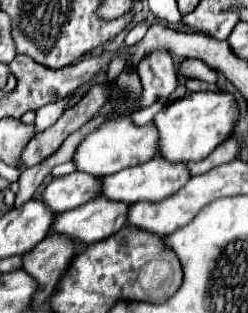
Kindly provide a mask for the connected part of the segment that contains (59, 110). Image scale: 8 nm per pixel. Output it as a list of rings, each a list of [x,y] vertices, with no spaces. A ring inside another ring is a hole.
[[[75,92],[67,94],[65,98],[61,98],[61,100],[57,100],[57,102],[49,102],[49,104],[45,104],[45,106],[37,108],[37,110],[35,110],[35,128],[37,128],[37,132],[43,132],[45,128],[49,128],[49,126],[63,114],[67,102],[69,102],[73,96],[75,96]]]

